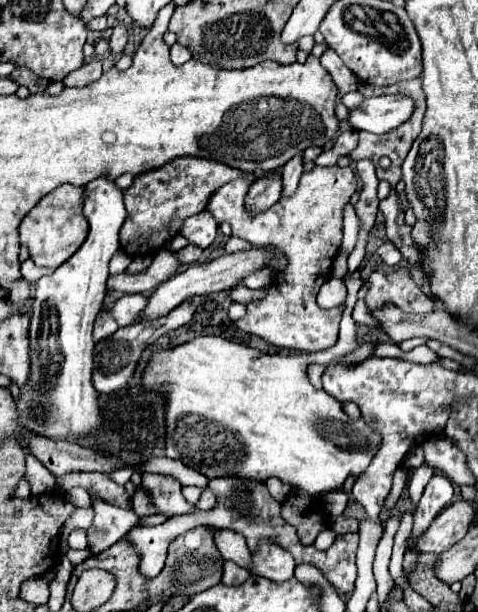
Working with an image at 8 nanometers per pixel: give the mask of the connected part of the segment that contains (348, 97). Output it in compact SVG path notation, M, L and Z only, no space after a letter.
M352 91L352 93L346 93L346 95L342 97L342 103L346 105L346 109L348 109L348 111L358 109L362 101L364 101L364 95L362 95L360 91Z

